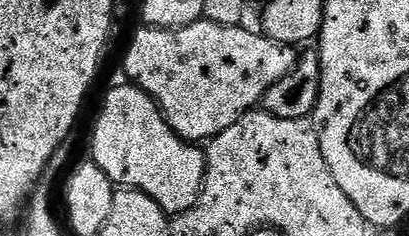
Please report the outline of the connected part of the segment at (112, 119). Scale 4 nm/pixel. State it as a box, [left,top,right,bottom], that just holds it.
[90,85,207,216]

